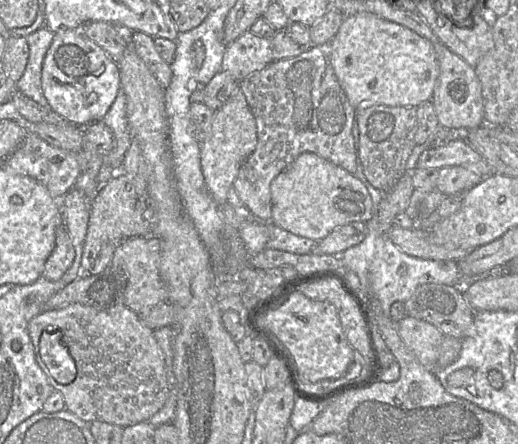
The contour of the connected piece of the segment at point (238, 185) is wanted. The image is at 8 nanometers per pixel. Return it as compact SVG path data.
M331 42L312 46L298 56L273 61L262 70L251 73L239 82L239 87L256 122L257 145L241 165L233 182L233 187L250 213L259 221L270 222L271 220L271 182L301 153L315 153L351 174L356 172L354 138L352 135L356 109L350 104L334 73L331 54Z

